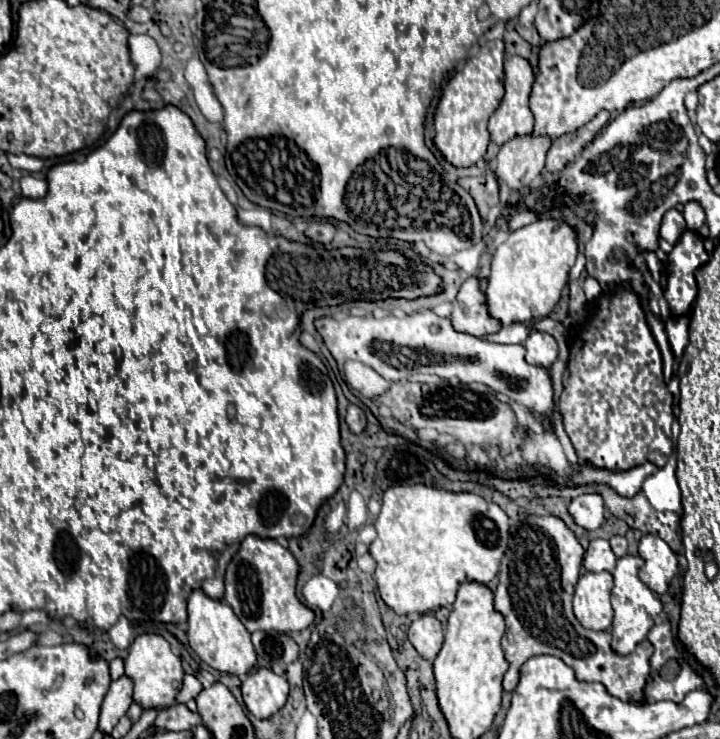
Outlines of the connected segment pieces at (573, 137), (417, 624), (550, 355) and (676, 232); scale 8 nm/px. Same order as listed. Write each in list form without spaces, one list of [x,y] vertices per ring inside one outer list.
[[[602,110],[588,124],[584,124],[580,130],[556,138],[554,144],[552,144],[552,148],[548,150],[546,170],[548,172],[560,172],[560,168],[564,168],[564,164],[572,162],[580,154],[580,150],[586,144],[590,144],[596,138],[596,134],[606,126],[608,116],[610,116],[610,112]]]
[[[422,614],[412,622],[408,630],[408,640],[414,644],[418,654],[426,660],[434,660],[442,648],[442,624],[434,614]]]
[[[548,332],[530,334],[528,340],[524,342],[524,348],[526,348],[528,364],[552,366],[558,358],[558,344],[556,344],[554,336],[550,336]]]
[[[672,208],[664,214],[662,218],[662,224],[660,224],[660,236],[670,242],[670,244],[676,244],[676,240],[680,238],[680,232],[684,232],[686,228],[686,222],[684,222],[684,216]]]

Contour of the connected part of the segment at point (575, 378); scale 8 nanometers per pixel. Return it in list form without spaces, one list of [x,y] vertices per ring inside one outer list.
[[[624,288],[616,296],[602,296],[596,306],[588,304],[588,322],[572,340],[570,334],[570,378],[562,390],[562,414],[564,430],[570,436],[578,458],[590,460],[594,466],[610,470],[628,470],[632,466],[652,462],[662,468],[674,450],[672,444],[672,402],[674,396],[664,384],[662,356],[652,340],[652,332],[646,324],[640,300],[634,292]]]

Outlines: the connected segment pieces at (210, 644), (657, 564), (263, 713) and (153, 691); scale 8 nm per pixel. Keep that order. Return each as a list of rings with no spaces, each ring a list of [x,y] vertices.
[[[200,588],[188,596],[188,642],[190,648],[212,668],[228,674],[248,674],[256,666],[256,652],[250,640],[250,632],[232,612],[232,608],[222,602],[206,596]]]
[[[652,534],[640,540],[638,554],[644,558],[644,566],[640,568],[640,580],[644,580],[644,584],[652,592],[664,594],[678,572],[676,554],[664,540]]]
[[[256,668],[242,682],[242,698],[246,708],[256,718],[270,718],[278,712],[290,692],[290,684],[284,674],[274,674],[270,668]]]
[[[140,634],[128,648],[126,658],[126,676],[134,680],[134,702],[142,708],[168,708],[174,704],[174,698],[182,686],[182,664],[180,658],[172,654],[168,640],[160,634]]]

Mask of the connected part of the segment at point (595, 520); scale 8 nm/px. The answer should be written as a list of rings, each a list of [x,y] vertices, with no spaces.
[[[580,494],[570,502],[570,514],[576,524],[586,530],[596,530],[604,522],[604,498],[600,494]]]

